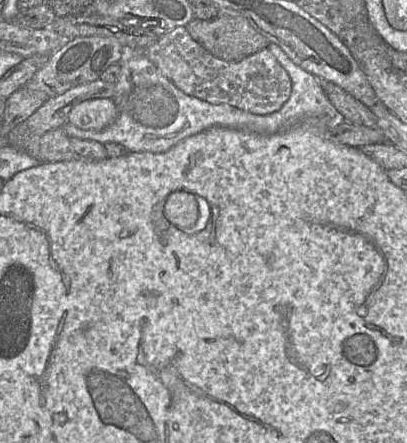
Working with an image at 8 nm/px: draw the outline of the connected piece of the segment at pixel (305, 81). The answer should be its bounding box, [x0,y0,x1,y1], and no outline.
[88,43,344,153]

